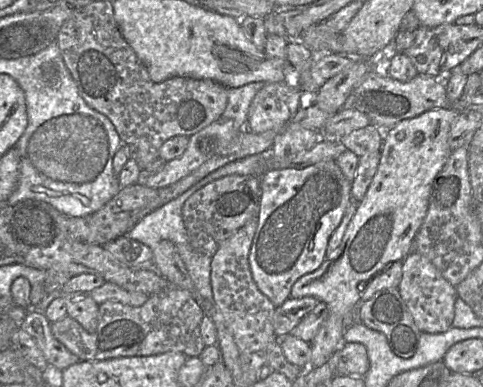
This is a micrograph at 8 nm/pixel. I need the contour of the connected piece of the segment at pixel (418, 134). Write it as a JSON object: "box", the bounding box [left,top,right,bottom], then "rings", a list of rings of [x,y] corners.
{"box":[290,108,460,368],"rings":[[[437,108],[432,109],[429,111],[426,111],[417,117],[409,118],[400,121],[398,124],[390,128],[389,130],[385,130],[384,135],[384,142],[381,149],[381,158],[380,162],[377,168],[377,171],[366,191],[366,194],[364,198],[358,202],[358,206],[356,209],[356,212],[351,219],[350,223],[347,226],[346,232],[343,236],[342,242],[340,246],[327,258],[324,260],[324,262],[320,265],[318,269],[311,273],[307,273],[303,276],[301,276],[292,286],[290,297],[291,298],[302,298],[306,296],[313,296],[319,299],[320,302],[323,302],[327,305],[328,308],[328,316],[325,319],[325,321],[320,326],[317,334],[315,335],[314,339],[310,343],[311,346],[311,361],[309,367],[318,368],[322,365],[324,365],[330,356],[338,349],[338,347],[341,345],[343,341],[343,334],[344,334],[344,326],[343,326],[343,318],[345,314],[355,305],[359,304],[361,302],[361,295],[362,295],[362,287],[364,284],[366,284],[368,281],[372,280],[377,274],[381,273],[387,266],[389,266],[391,263],[396,262],[398,260],[404,260],[405,257],[410,252],[416,252],[414,251],[414,238],[426,216],[428,206],[429,206],[429,198],[432,190],[432,184],[438,173],[441,171],[445,163],[447,162],[452,150],[449,146],[448,138],[449,138],[449,132],[451,128],[451,124],[455,120],[455,118],[458,116],[460,112],[457,111],[455,108]]]}

